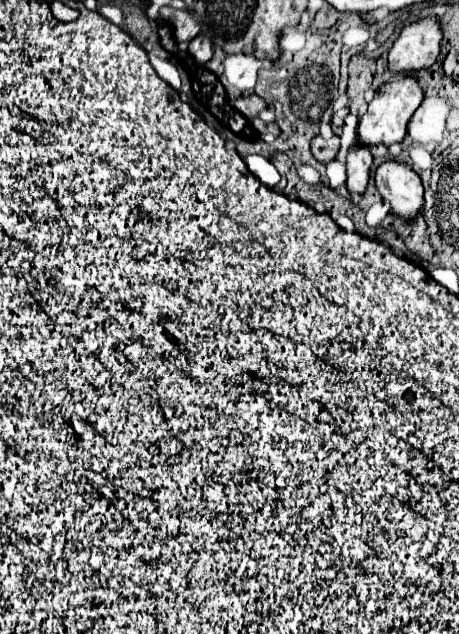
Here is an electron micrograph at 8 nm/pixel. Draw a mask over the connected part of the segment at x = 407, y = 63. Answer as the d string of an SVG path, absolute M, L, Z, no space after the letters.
M427 17L405 25L399 39L389 51L391 73L417 73L431 67L439 57L439 41L443 33L437 19Z

